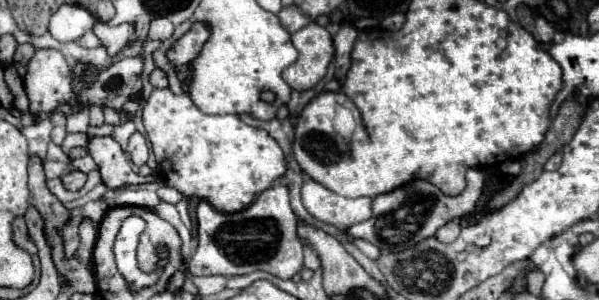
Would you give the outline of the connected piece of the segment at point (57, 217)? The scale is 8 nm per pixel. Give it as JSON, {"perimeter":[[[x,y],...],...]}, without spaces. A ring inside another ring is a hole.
{"perimeter":[[[30,157],[28,189],[30,189],[30,205],[38,209],[44,223],[48,225],[48,231],[58,231],[68,221],[70,211],[48,191],[42,161],[38,157]]]}

